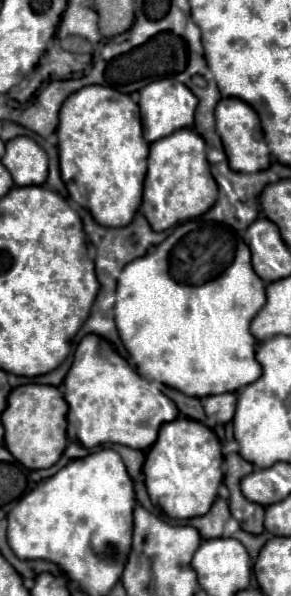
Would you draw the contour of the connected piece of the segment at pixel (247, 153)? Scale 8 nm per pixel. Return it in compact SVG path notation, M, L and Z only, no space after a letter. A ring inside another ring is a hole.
M235 97L221 99L217 103L217 109L215 109L215 119L217 119L217 133L223 141L223 149L227 153L229 167L233 171L255 173L255 171L263 171L271 165L269 149L267 149L267 143L265 143L263 135L255 135L259 131L259 117L249 103L241 101L241 99L235 99Z

